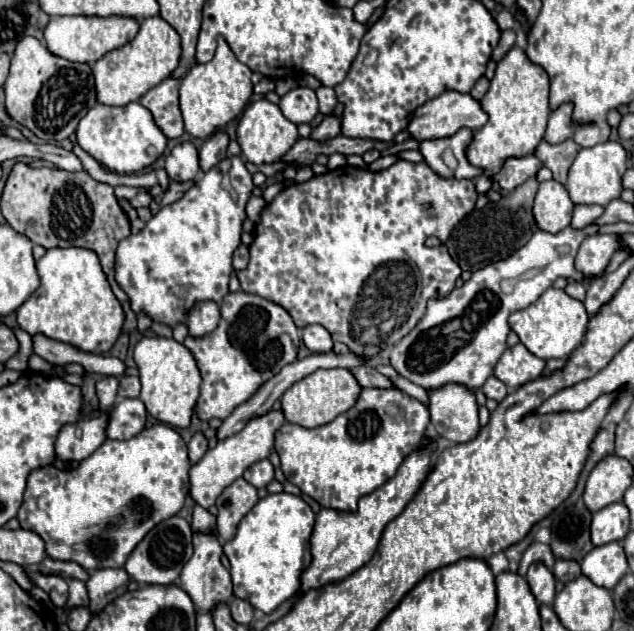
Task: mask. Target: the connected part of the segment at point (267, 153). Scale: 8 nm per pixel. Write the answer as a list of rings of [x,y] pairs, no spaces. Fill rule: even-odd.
[[[265,98],[249,104],[237,126],[237,142],[243,150],[245,160],[249,160],[253,164],[271,164],[271,162],[281,160],[297,140],[299,140],[297,124],[289,122],[283,116],[281,108]]]

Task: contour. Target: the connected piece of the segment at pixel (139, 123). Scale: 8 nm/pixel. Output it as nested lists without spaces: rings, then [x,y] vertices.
[[[129,102],[121,108],[95,104],[79,122],[77,142],[101,166],[117,174],[135,174],[149,168],[167,148],[167,136],[155,124],[153,114],[139,102]]]

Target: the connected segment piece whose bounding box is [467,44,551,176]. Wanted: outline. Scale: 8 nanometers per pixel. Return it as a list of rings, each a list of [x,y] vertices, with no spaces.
[[[517,44],[497,62],[497,70],[495,70],[495,76],[491,80],[491,88],[489,92],[483,96],[481,100],[481,106],[483,110],[489,114],[489,122],[475,130],[475,136],[473,136],[473,142],[467,150],[467,156],[469,156],[469,162],[483,168],[485,174],[497,174],[503,166],[503,162],[509,158],[509,156],[527,156],[531,154],[537,144],[543,140],[543,134],[545,134],[545,126],[547,126],[547,118],[549,118],[549,76],[547,72],[533,64],[527,56],[525,56],[525,50],[519,48]]]

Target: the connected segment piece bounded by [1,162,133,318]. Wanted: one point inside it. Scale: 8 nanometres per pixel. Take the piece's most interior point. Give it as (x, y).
(53, 208)

